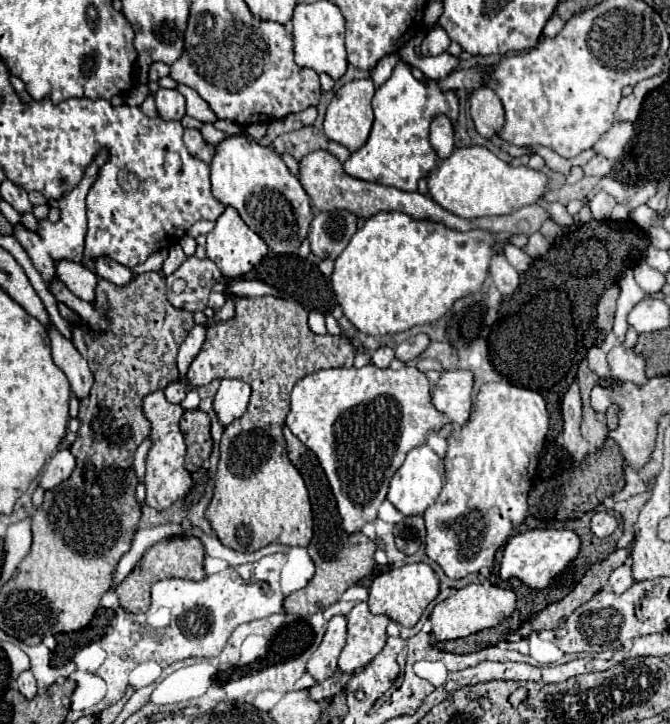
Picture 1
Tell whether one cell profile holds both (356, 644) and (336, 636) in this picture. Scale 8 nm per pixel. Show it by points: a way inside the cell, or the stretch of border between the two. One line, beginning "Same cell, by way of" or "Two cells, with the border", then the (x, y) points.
Two cells, with the border (337, 668), (338, 658), (340, 657), (340, 654), (342, 653), (342, 648), (344, 648), (344, 646), (346, 645), (347, 640), (346, 617)

